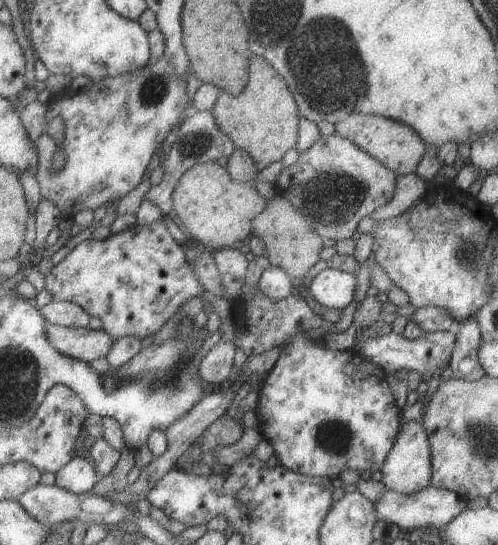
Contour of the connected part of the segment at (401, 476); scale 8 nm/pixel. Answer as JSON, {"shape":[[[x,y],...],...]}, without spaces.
{"shape":[[[402,411],[400,414],[402,414],[402,422],[398,435],[379,471],[382,474],[381,484],[386,489],[408,495],[430,486],[430,450],[426,432],[421,424],[422,421],[406,421]]]}

